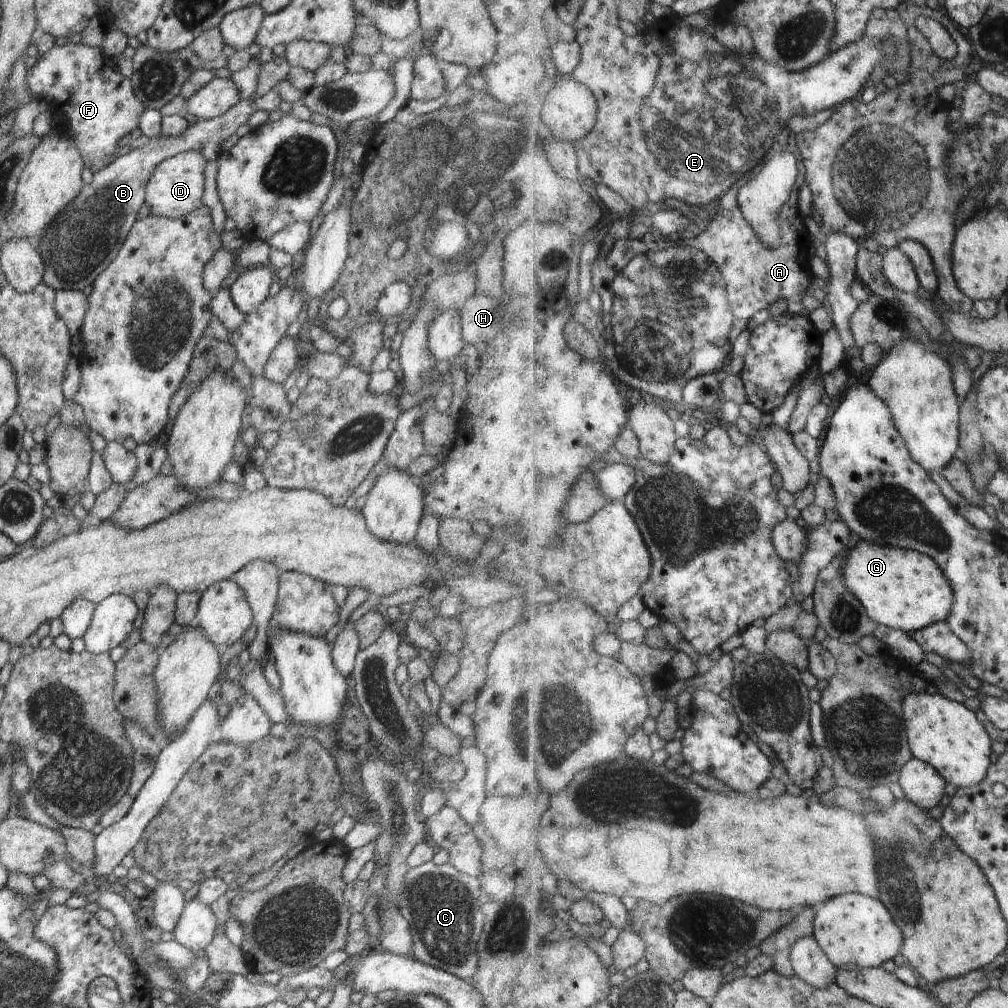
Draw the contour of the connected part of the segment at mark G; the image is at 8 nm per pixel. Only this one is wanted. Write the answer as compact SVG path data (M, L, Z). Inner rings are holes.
M860 539L848 554L844 578L876 622L907 633L947 621L956 604L953 584L941 564L920 551Z

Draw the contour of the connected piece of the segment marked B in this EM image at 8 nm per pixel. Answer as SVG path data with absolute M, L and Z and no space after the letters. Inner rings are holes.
M242 97L228 112L210 120L198 120L180 136L154 136L149 142L118 156L106 168L94 172L92 182L83 185L78 196L48 224L44 236L35 241L44 263L42 283L57 290L82 291L118 256L124 240L134 226L136 213L145 204L145 190L158 164L182 151L202 152L208 162L218 162L225 139L248 122L254 112L250 97Z

